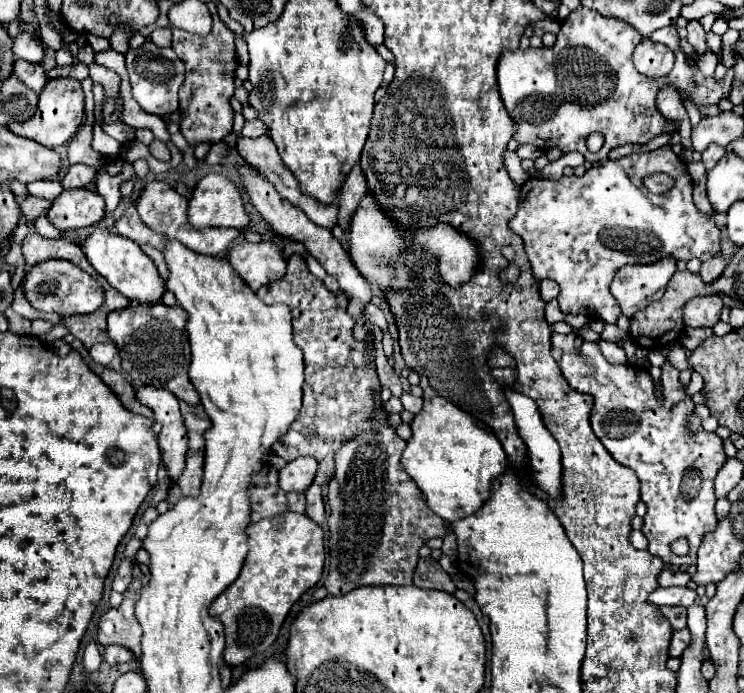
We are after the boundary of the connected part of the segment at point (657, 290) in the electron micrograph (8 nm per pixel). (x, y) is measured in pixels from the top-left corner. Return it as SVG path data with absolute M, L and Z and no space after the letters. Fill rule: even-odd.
M664 258L656 264L628 264L620 268L610 284L610 292L618 300L620 312L632 318L638 310L660 300L674 272L676 260L672 258Z

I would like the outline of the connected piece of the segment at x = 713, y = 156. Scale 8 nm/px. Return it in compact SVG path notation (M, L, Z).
M708 146L706 148L706 152L702 154L702 164L706 166L706 170L710 170L712 166L716 166L716 162L722 158L726 154L726 148L712 148L712 146Z

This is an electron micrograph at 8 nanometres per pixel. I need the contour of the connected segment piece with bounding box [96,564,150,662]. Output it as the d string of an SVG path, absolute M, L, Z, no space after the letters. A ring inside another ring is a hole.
M134 564L134 580L124 592L122 604L116 608L116 612L106 612L100 616L98 622L98 636L96 642L100 646L118 644L134 652L134 660L140 662L140 624L136 624L134 616L134 604L140 598L140 588L148 584L150 572L144 564Z

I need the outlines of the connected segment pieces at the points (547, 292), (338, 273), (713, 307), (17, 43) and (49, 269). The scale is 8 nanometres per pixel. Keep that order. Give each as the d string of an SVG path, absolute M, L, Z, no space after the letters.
M540 280L540 282L538 282L538 290L540 290L540 296L542 296L544 302L554 300L554 298L558 296L558 292L560 292L558 284L552 282L552 280Z
M234 166L234 168L236 168L236 172L238 172L238 176L240 176L242 184L244 184L244 190L246 190L248 196L250 196L250 202L252 202L254 208L260 212L260 216L262 216L278 234L282 234L282 236L286 236L286 238L290 236L292 240L300 240L300 242L308 248L308 252L310 252L314 258L320 260L320 264L326 268L326 272L328 272L330 276L336 276L336 278L338 278L340 288L350 296L348 312L350 312L354 318L358 318L358 316L362 314L362 306L364 306L366 302L370 302L370 298L372 298L372 286L368 284L368 280L366 280L366 282L362 280L360 272L356 272L356 268L354 268L354 264L350 262L350 258L348 258L346 250L342 248L342 244L332 236L332 232L330 232L328 228L316 226L298 206L294 206L290 200L282 198L282 196L276 192L274 184L272 184L272 182L266 178L266 174L262 174L258 168L254 168L254 166Z
M700 296L692 298L688 306L684 306L684 324L686 326L714 326L720 320L722 298L716 296Z
M18 34L12 44L12 54L26 62L40 62L44 56L44 48L36 42L34 34Z
M44 260L44 262L34 264L24 274L22 286L24 286L24 296L32 304L32 308L40 312L56 312L60 316L90 314L96 308L100 308L104 302L102 286L82 268L66 260Z

